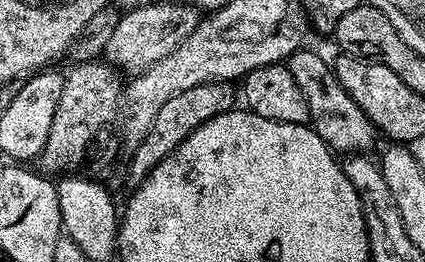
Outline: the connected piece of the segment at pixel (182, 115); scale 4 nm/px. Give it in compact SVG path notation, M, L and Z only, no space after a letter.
M204 82L171 96L171 100L167 100L167 104L159 108L159 116L155 116L155 124L151 124L145 140L132 147L133 159L129 162L130 183L142 182L163 159L168 158L177 149L180 142L187 140L187 136L191 136L191 132L199 128L199 124L234 109L233 94L235 98L235 90L230 83Z

